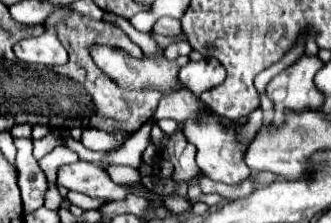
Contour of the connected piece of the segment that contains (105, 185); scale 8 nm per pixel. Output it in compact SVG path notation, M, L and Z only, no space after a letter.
M88 161L62 165L62 169L58 169L58 183L70 191L78 191L78 193L98 197L98 199L108 199L108 201L124 199L134 187L144 189L142 185L118 185L106 175L102 167Z

